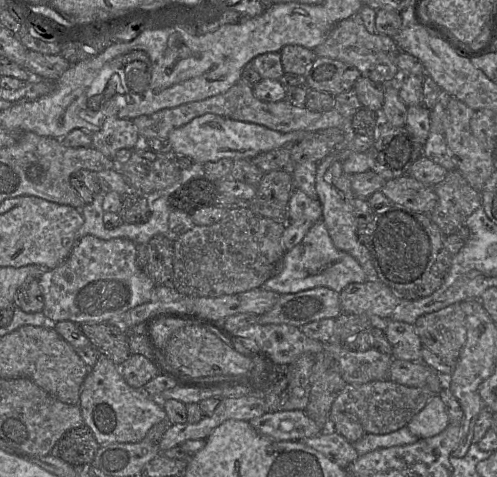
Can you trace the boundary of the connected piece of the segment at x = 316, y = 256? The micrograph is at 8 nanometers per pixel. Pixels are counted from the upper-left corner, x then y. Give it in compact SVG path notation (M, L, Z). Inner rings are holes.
M323 220L314 223L302 241L285 252L283 268L264 284L263 288L278 294L292 294L317 287L327 287L339 294L350 283L362 283L368 280L359 262L350 254L339 250L333 244Z

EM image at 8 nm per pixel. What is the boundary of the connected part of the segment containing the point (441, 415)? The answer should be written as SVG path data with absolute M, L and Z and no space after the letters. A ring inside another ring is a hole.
M434 395L423 409L408 422L406 427L411 434L419 439L425 439L439 434L449 423L442 400L438 395Z

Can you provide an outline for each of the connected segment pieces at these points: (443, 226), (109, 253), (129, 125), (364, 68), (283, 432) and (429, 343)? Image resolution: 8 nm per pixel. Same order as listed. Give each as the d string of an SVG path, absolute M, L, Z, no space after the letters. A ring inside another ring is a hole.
M457 169L448 171L444 179L433 188L438 196L438 203L430 217L445 235L456 233L467 217L481 206L480 192L475 190Z
M85 235L70 255L39 277L44 296L43 314L52 322L116 323L129 309L151 298L157 284L137 265L137 245L126 238L100 239Z
M117 115L105 119L101 129L92 134L92 147L104 156L114 159L120 149L137 147L139 133L131 119L120 119Z
M359 13L338 22L328 38L316 47L314 52L316 56L329 57L354 66L361 76L375 83L389 83L400 71L396 65L400 49L393 38L384 34L369 33Z
M303 410L266 413L249 421L260 434L275 441L293 441L319 435L322 429Z
M461 303L424 314L413 325L422 346L454 368L466 340L466 315Z

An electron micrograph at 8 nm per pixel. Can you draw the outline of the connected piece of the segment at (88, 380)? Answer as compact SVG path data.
M100 354L81 385L79 407L84 424L92 430L100 446L140 442L155 424L167 419L162 401L150 397L143 389L129 386L118 366L104 354Z

